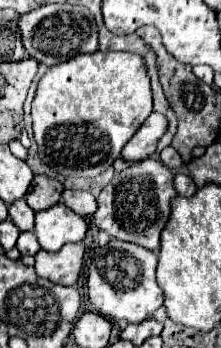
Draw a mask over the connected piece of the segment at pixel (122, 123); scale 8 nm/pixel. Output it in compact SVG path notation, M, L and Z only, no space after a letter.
M96 51L72 57L64 63L50 67L38 83L36 97L32 101L31 116L34 141L38 145L38 157L64 177L96 177L106 171L114 159L120 157L122 147L138 131L144 119L152 113L150 79L142 65L142 57L136 53L120 51Z

